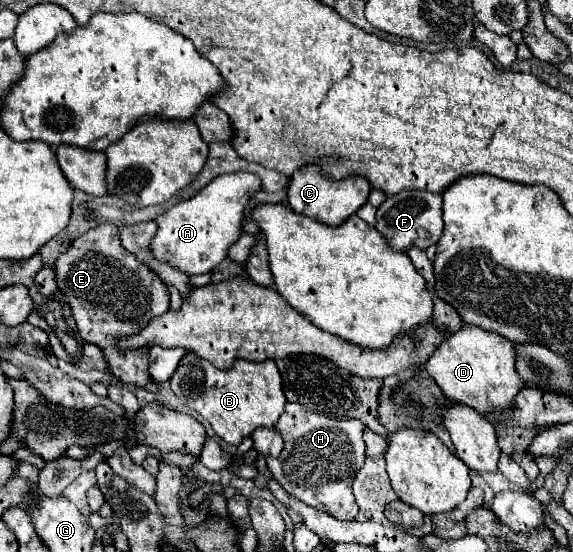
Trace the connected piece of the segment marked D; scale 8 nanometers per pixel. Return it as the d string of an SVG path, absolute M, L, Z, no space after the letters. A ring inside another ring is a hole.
M464 324L456 334L450 334L426 362L426 372L442 388L450 400L464 402L478 412L502 412L512 406L514 396L522 390L524 382L514 368L514 346L510 340L496 332Z

